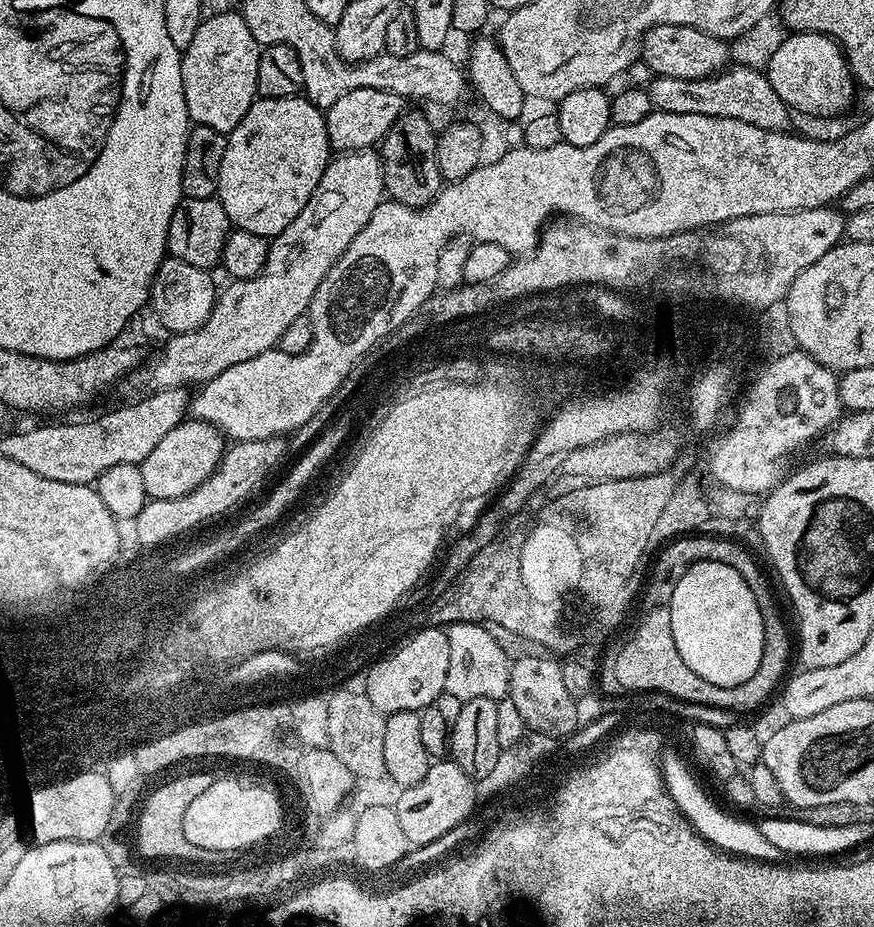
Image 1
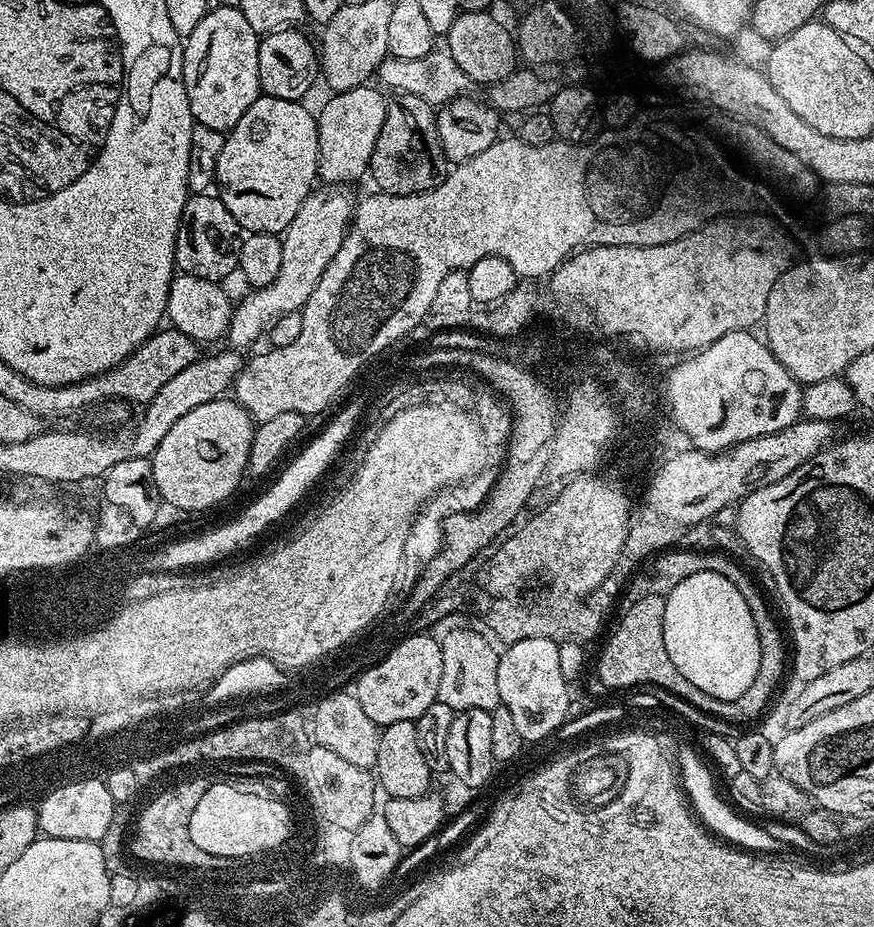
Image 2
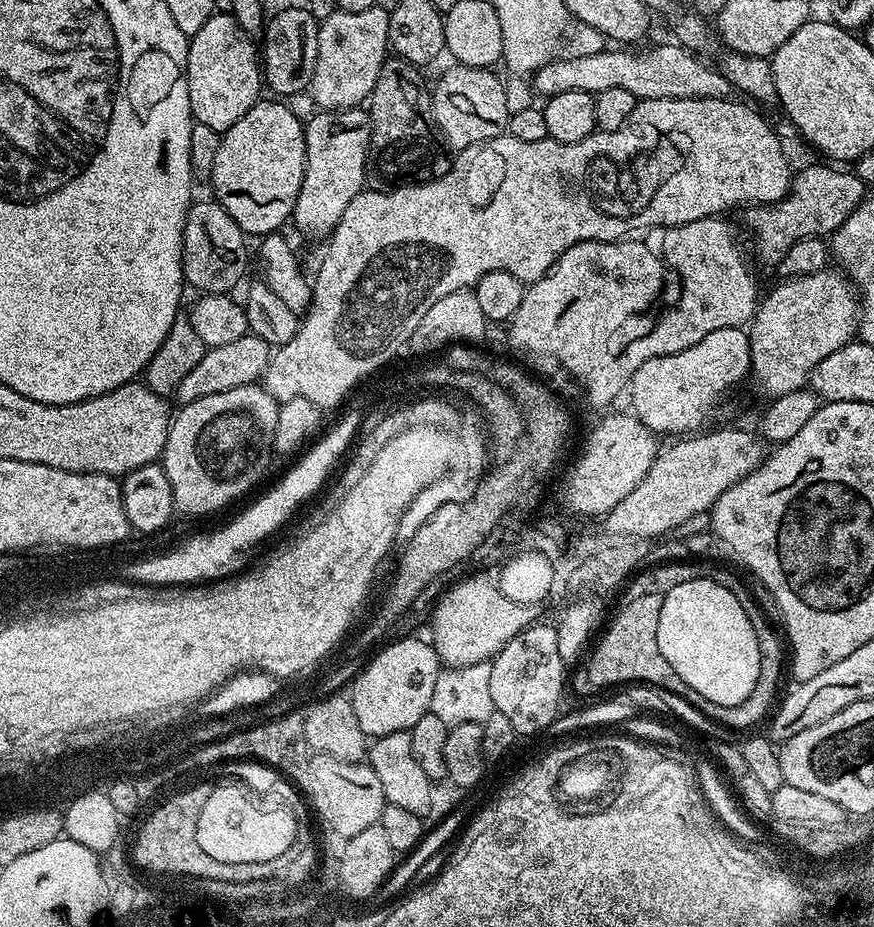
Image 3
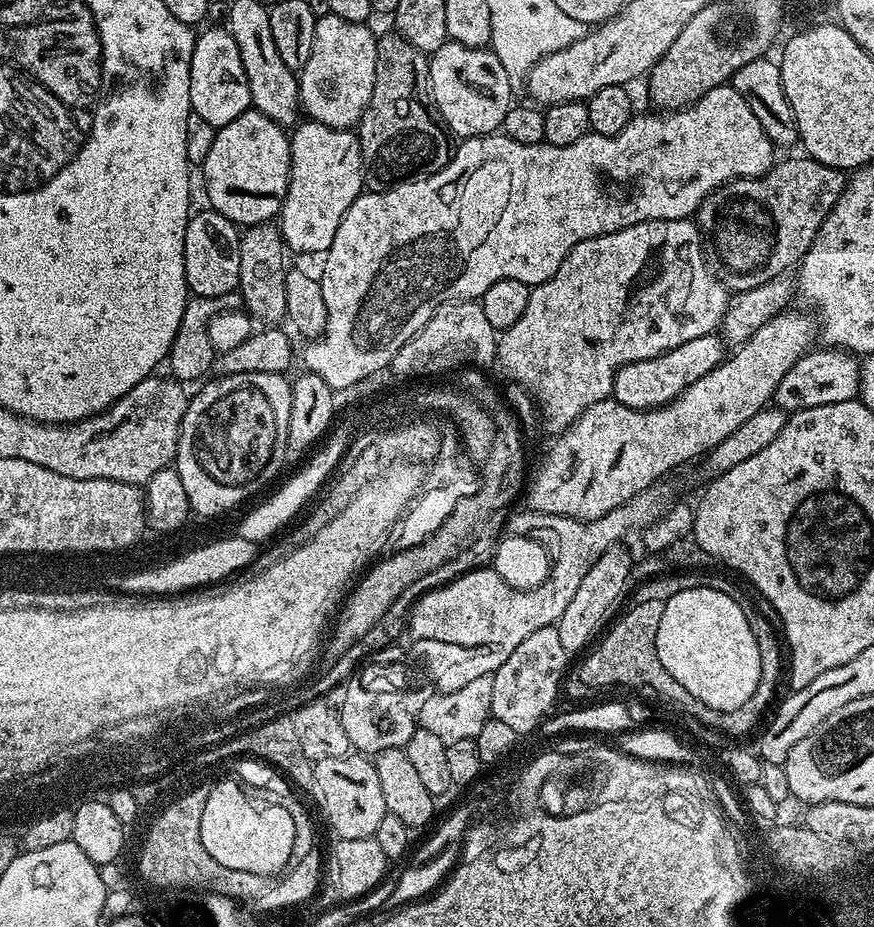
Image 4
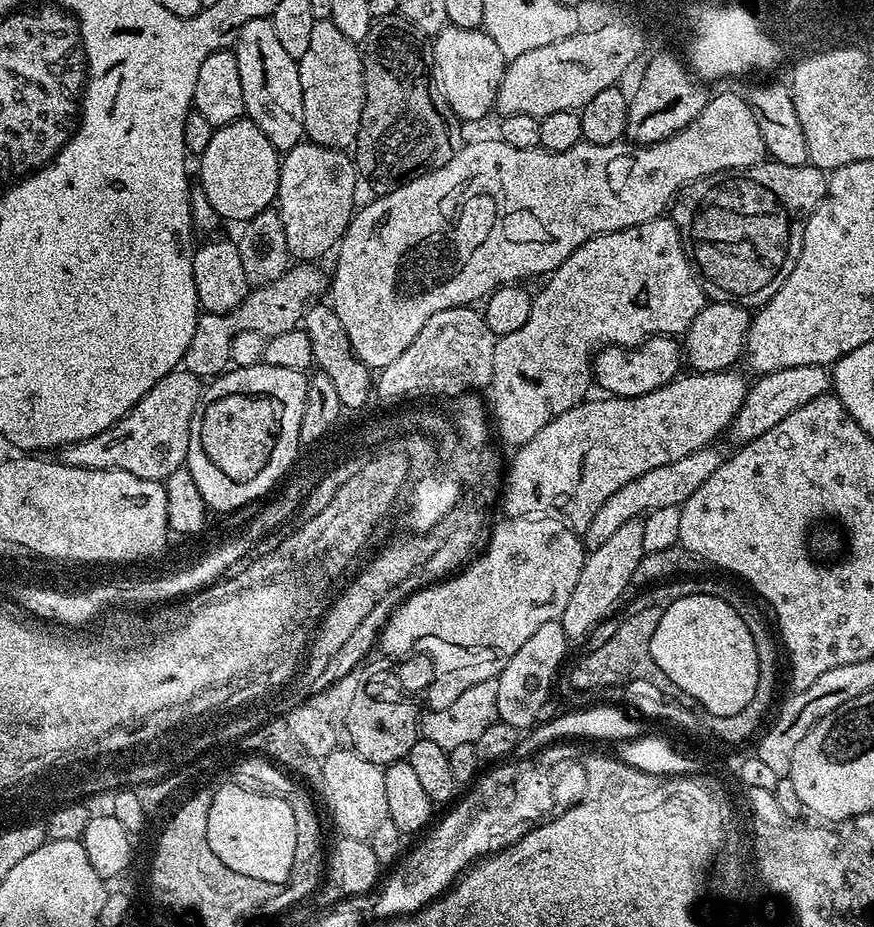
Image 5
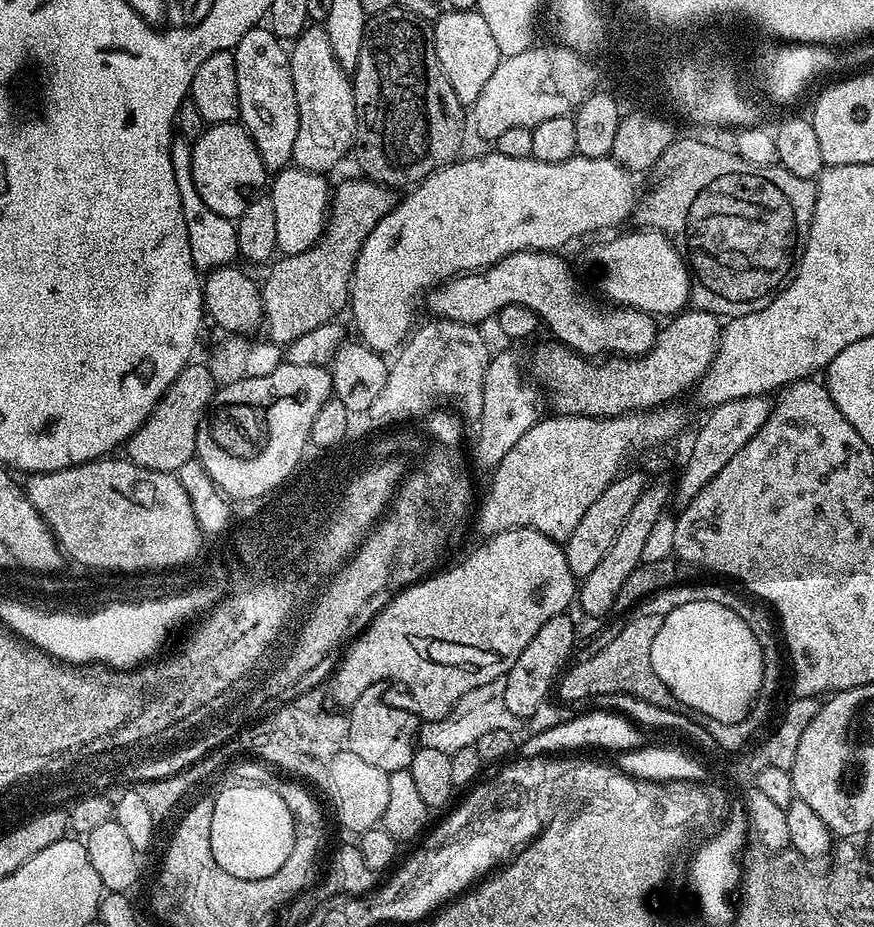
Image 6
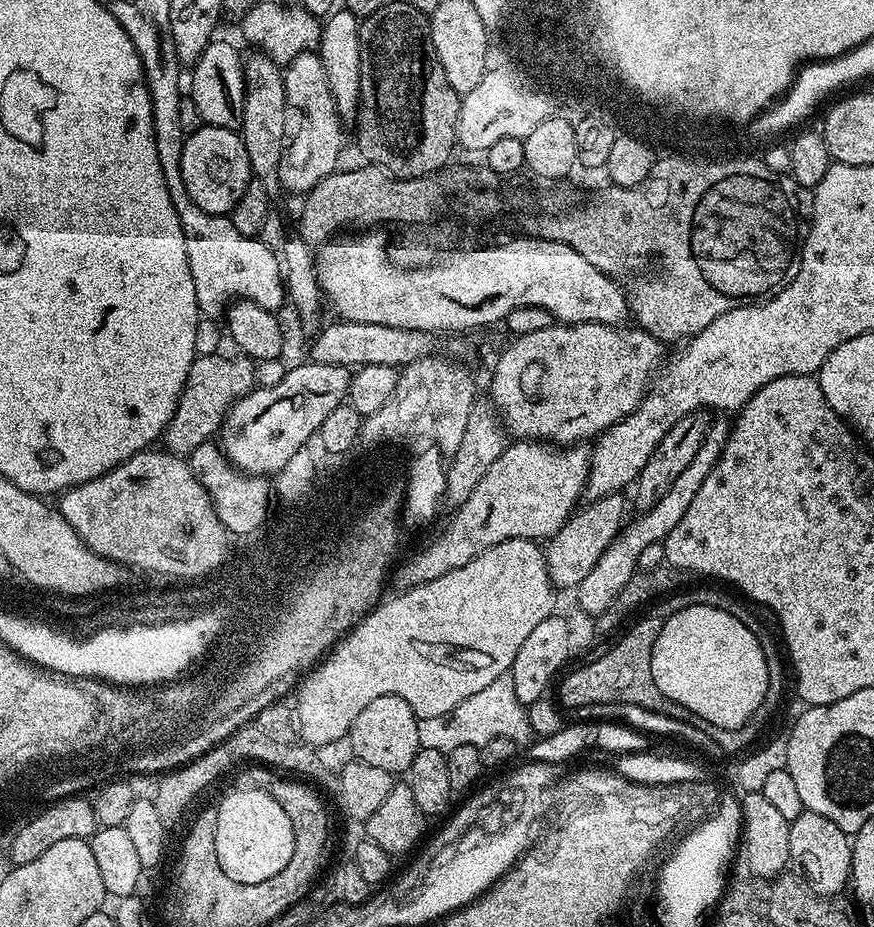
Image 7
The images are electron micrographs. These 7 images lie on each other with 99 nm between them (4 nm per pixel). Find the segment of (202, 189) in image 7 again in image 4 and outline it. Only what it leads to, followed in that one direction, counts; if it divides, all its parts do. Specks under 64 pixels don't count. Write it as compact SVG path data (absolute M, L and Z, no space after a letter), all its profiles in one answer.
M255 110L238 114L234 122L217 128L214 146L202 166L210 208L237 226L275 221L290 182L291 145L284 126Z

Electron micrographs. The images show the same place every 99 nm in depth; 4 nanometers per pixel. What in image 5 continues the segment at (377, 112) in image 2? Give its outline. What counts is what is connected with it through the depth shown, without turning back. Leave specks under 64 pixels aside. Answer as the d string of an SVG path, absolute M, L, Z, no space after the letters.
M301 142L283 153L274 207L280 213L282 226L286 229L286 246L293 261L316 262L319 256L326 255L328 251L329 255L339 245L357 207L356 180L358 181L358 169L355 159L347 151L339 148Z

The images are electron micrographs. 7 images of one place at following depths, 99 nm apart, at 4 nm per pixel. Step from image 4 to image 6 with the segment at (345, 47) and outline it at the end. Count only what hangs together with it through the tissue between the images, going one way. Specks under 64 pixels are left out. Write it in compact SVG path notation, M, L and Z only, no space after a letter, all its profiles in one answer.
M309 26L298 39L291 41L289 64L300 111L291 163L304 172L331 173L331 168L347 152L349 155L356 134L356 103L349 73L334 58L323 26Z

